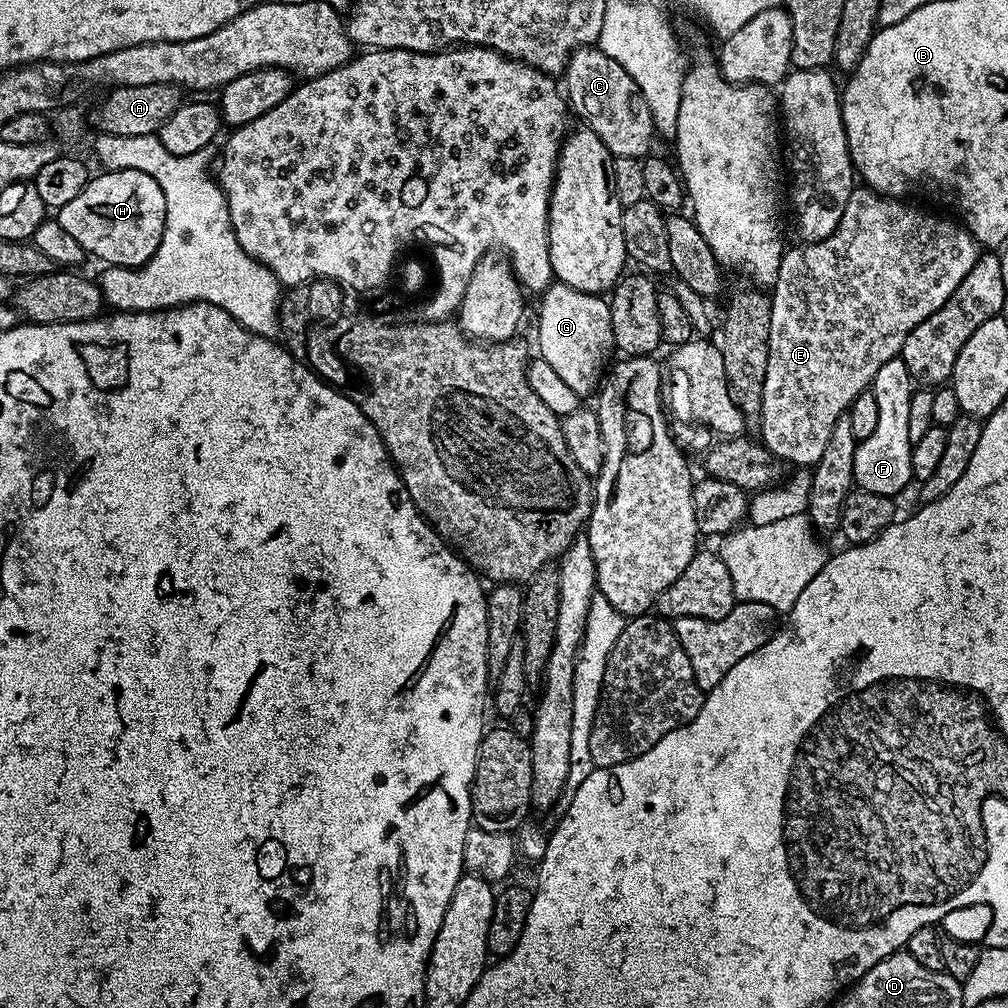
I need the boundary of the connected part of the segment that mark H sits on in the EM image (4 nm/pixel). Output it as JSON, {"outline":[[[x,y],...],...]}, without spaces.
{"outline":[[[107,170],[93,175],[87,186],[74,198],[58,210],[58,219],[66,234],[82,246],[89,257],[97,256],[108,266],[117,268],[141,268],[158,242],[162,242],[162,230],[166,226],[166,198],[164,188],[158,186],[150,174],[138,170]]]}

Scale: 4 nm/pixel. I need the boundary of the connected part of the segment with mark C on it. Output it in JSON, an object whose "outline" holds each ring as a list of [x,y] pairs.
{"outline":[[[588,45],[572,52],[564,71],[564,88],[573,110],[592,132],[598,134],[614,158],[634,157],[644,159],[651,153],[652,140],[656,138],[653,115],[642,97],[638,84],[599,47]]]}

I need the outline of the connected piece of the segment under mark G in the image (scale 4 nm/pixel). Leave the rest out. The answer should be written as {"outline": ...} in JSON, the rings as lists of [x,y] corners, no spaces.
{"outline":[[[560,281],[550,284],[540,296],[538,310],[538,352],[558,373],[558,378],[576,396],[586,398],[595,393],[600,382],[600,368],[615,351],[611,303],[597,293],[574,290]]]}

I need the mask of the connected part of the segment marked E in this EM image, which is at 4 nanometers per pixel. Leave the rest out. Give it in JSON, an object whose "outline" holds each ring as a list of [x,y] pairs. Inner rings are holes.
{"outline":[[[856,186],[853,187],[850,194],[850,202],[846,202],[846,210],[842,210],[842,222],[838,222],[834,234],[821,240],[801,243],[799,245],[801,248],[789,247],[785,251],[782,262],[778,266],[778,278],[770,288],[772,313],[770,314],[770,334],[768,335],[768,361],[766,362],[766,382],[762,386],[762,410],[758,425],[761,436],[759,439],[764,447],[771,450],[779,460],[783,460],[789,465],[815,466],[822,458],[822,450],[826,450],[826,442],[830,442],[830,430],[834,430],[834,422],[838,422],[838,418],[847,413],[854,398],[858,398],[858,394],[869,391],[872,379],[876,377],[878,370],[882,370],[882,366],[886,366],[886,362],[899,357],[910,330],[914,330],[914,326],[918,326],[918,322],[930,318],[930,314],[934,314],[934,310],[941,308],[946,302],[946,298],[950,298],[950,294],[954,294],[954,290],[958,290],[958,282],[962,282],[962,278],[966,278],[966,274],[970,274],[974,262],[982,254],[982,248],[963,223],[953,220],[947,220],[944,216],[935,216],[932,212],[923,212],[922,209],[915,208],[912,202],[882,196],[867,186]]]}

